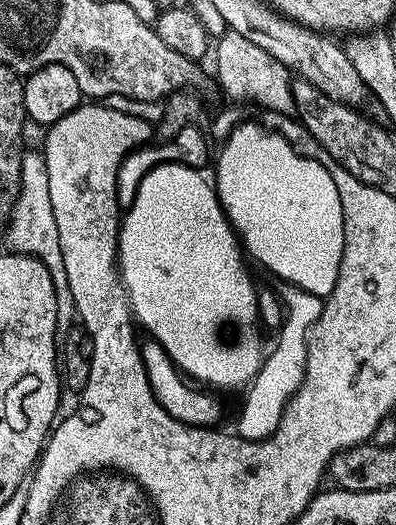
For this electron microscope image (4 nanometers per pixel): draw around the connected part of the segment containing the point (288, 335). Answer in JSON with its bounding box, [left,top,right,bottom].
[235,283,324,440]

